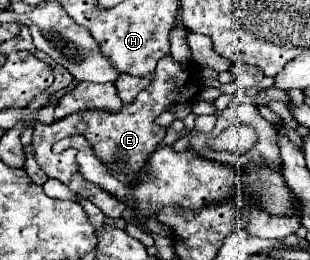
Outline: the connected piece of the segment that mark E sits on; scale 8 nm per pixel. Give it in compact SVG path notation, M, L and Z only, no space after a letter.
M165 55L155 69L155 79L151 81L151 85L147 89L143 89L133 103L123 105L121 111L111 113L105 109L85 109L85 111L77 111L73 115L67 115L63 119L57 119L49 125L45 123L37 123L33 127L33 149L35 149L35 161L39 163L39 167L47 173L47 177L59 179L61 183L65 183L71 191L87 197L89 201L93 201L107 217L119 217L125 211L125 205L119 205L119 201L115 201L115 197L103 193L103 189L95 187L95 185L87 185L87 181L83 181L83 177L79 177L78 164L76 163L76 150L68 149L60 154L51 151L53 143L57 143L63 137L69 135L83 135L87 137L87 141L93 145L93 149L97 149L97 157L107 163L107 167L115 173L119 171L115 167L115 163L125 161L127 167L125 171L131 171L131 181L135 181L135 177L139 175L139 169L143 169L145 159L149 157L149 153L153 153L153 149L163 141L165 131L155 123L155 119L163 113L169 111L171 107L179 103L189 103L193 101L201 91L201 73L199 73L199 65L185 61L179 63L175 61L171 55Z

